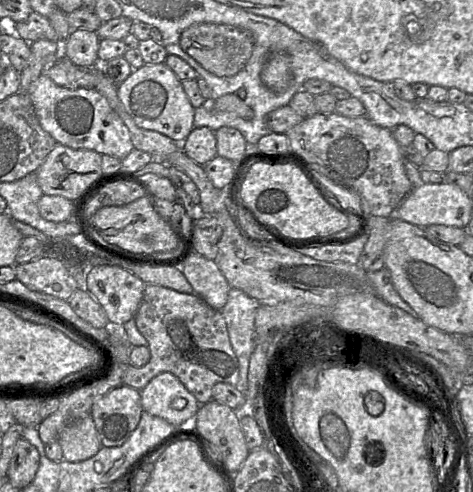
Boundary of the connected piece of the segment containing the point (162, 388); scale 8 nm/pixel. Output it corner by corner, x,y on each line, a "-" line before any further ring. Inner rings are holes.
162,372
140,391
144,412
174,426
192,423
200,408
197,399
172,373

